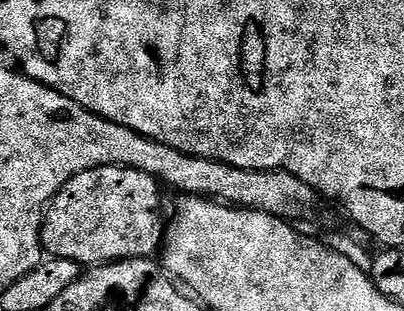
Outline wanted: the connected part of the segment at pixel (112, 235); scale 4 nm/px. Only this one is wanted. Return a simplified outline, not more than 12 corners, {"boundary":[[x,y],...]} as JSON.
{"boundary":[[120,165],[73,175],[44,254],[82,265],[162,250],[162,184]]}

